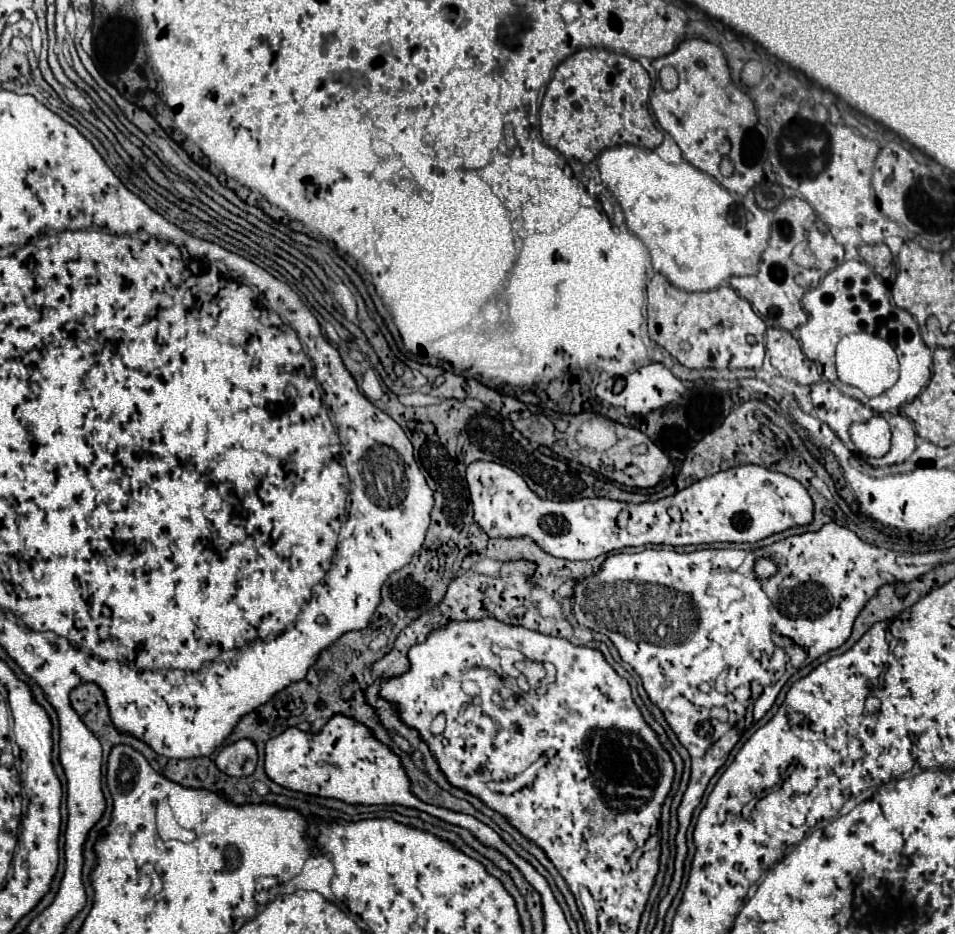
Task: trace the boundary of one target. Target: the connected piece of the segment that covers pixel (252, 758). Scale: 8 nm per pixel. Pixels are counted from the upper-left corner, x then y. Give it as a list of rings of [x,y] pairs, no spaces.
[[[239,740],[225,746],[215,762],[227,776],[251,776],[257,766],[257,748],[251,740]]]

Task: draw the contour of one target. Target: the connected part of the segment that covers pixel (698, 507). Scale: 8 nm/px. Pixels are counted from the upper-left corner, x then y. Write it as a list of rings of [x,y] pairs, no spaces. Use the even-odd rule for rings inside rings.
[[[473,462],[467,466],[467,484],[469,496],[475,510],[475,522],[487,532],[491,538],[531,538],[539,548],[543,548],[549,556],[565,558],[565,560],[589,560],[601,554],[609,554],[613,550],[645,546],[645,544],[667,544],[667,546],[687,546],[687,544],[713,544],[713,542],[757,542],[775,532],[783,532],[791,526],[803,526],[813,520],[813,500],[797,480],[771,472],[757,464],[735,466],[713,476],[701,478],[691,486],[675,492],[673,496],[643,502],[643,504],[627,504],[605,498],[581,498],[571,502],[553,502],[539,498],[527,482],[507,466],[497,462]],[[619,514],[625,524],[619,524]]]

